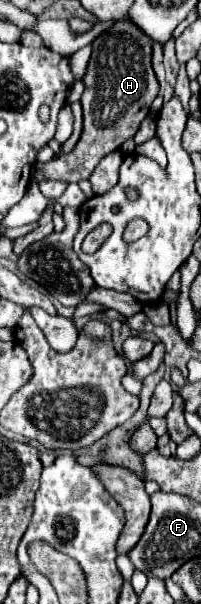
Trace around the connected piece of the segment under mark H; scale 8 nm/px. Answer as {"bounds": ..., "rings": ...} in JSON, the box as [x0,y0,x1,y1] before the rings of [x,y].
{"bounds":[32,20,160,184],"rings":[[[130,20],[116,22],[92,42],[92,56],[82,82],[86,86],[80,100],[84,108],[84,132],[72,152],[54,156],[50,162],[38,162],[34,166],[32,176],[38,182],[42,178],[64,180],[68,184],[88,180],[106,154],[118,150],[124,140],[136,134],[160,90],[152,68],[152,38],[140,32],[140,28],[136,28]]]}

